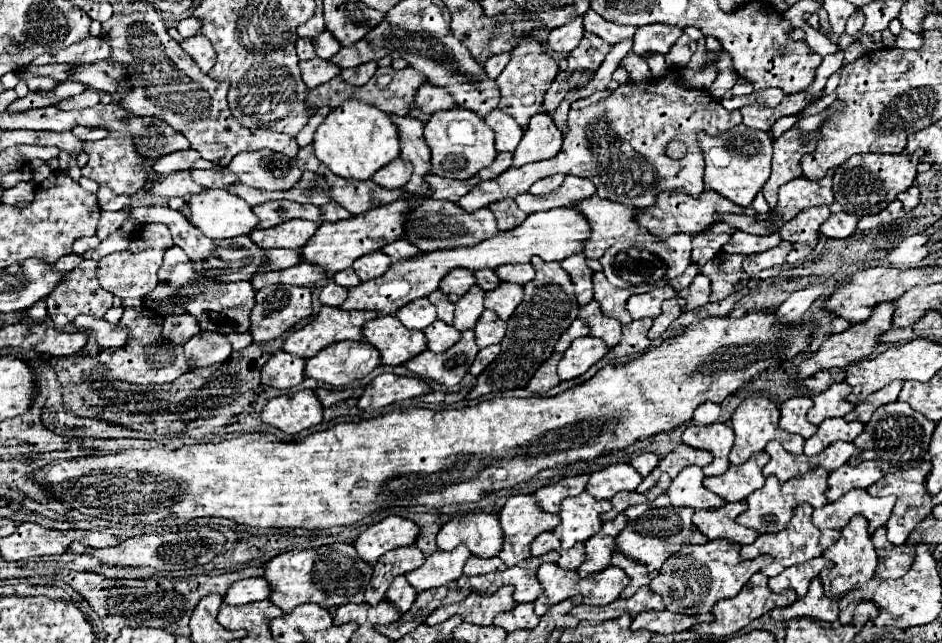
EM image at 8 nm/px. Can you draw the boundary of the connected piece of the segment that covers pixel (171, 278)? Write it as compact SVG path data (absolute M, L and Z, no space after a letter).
M171 247L165 253L165 261L159 269L157 287L145 295L149 299L149 307L157 311L161 317L171 315L193 315L199 321L201 331L213 331L221 335L229 333L245 333L249 329L249 313L255 305L255 289L249 281L221 281L205 277L201 271L193 269L193 263L179 247Z

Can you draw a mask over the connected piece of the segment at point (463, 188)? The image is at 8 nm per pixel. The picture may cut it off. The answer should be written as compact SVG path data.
M425 175L425 183L431 187L431 197L433 199L451 199L459 201L473 185L477 185L481 179L479 175L465 179L465 181L455 181L455 179L443 179L437 175Z

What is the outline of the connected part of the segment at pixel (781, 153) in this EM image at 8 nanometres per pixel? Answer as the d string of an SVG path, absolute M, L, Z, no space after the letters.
M795 129L787 131L773 145L773 161L771 161L773 169L771 169L771 177L763 185L763 195L769 203L769 207L775 207L777 189L781 185L785 185L787 181L801 175L801 167L799 167L801 155L815 149L813 143L817 141L817 133L811 133L813 139L809 139L809 145L803 145L801 135L797 135L797 133L799 131L795 131Z

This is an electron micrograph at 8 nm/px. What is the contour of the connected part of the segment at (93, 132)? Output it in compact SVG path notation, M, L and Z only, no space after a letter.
M75 127L75 129L71 129L71 133L81 141L99 141L99 139L109 135L103 129L87 129L87 127Z

